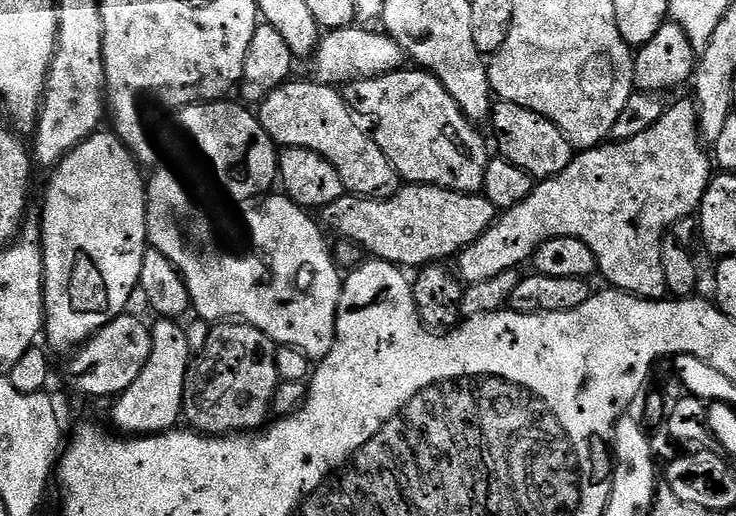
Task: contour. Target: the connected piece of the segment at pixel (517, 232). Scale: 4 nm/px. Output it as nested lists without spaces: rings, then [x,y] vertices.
[[[691,99],[680,100],[677,104],[669,103],[662,118],[658,118],[650,130],[629,140],[605,142],[598,148],[577,151],[570,166],[566,166],[566,170],[557,176],[539,181],[526,202],[503,209],[482,238],[459,253],[455,261],[457,264],[454,264],[455,271],[465,285],[486,282],[486,278],[494,278],[494,274],[502,274],[502,270],[527,265],[538,246],[550,238],[578,238],[578,242],[586,242],[586,246],[594,250],[599,275],[604,275],[612,283],[609,285],[613,289],[628,292],[642,300],[665,299],[669,295],[666,274],[662,270],[662,246],[666,230],[699,209],[713,175],[714,164],[709,149],[700,139],[695,103]]]

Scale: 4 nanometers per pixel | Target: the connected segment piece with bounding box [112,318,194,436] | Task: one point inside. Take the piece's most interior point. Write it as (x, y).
(154, 402)

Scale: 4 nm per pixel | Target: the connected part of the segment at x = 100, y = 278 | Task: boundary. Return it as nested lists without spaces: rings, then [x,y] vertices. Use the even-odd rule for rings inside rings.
[[[97,130],[79,144],[74,146],[51,169],[52,177],[44,188],[44,209],[40,212],[38,223],[40,225],[40,246],[44,250],[44,332],[48,340],[56,348],[75,349],[77,346],[89,340],[99,328],[105,328],[114,318],[125,315],[124,307],[130,299],[130,294],[140,286],[142,274],[142,258],[148,244],[148,231],[146,230],[144,214],[144,190],[145,177],[140,177],[141,165],[130,154],[128,147],[120,141],[116,133],[111,130]]]

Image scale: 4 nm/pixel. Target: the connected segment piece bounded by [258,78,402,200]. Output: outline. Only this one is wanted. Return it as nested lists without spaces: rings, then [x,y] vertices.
[[[293,79],[274,90],[270,98],[258,105],[258,119],[266,134],[272,139],[273,144],[280,148],[305,148],[314,150],[314,154],[322,154],[322,158],[326,158],[326,162],[330,162],[330,166],[338,170],[338,178],[342,178],[345,189],[351,195],[362,196],[365,200],[389,200],[401,188],[402,181],[386,154],[382,154],[379,146],[372,141],[371,135],[361,127],[357,117],[352,115],[339,87],[318,84],[315,79],[307,79]]]

